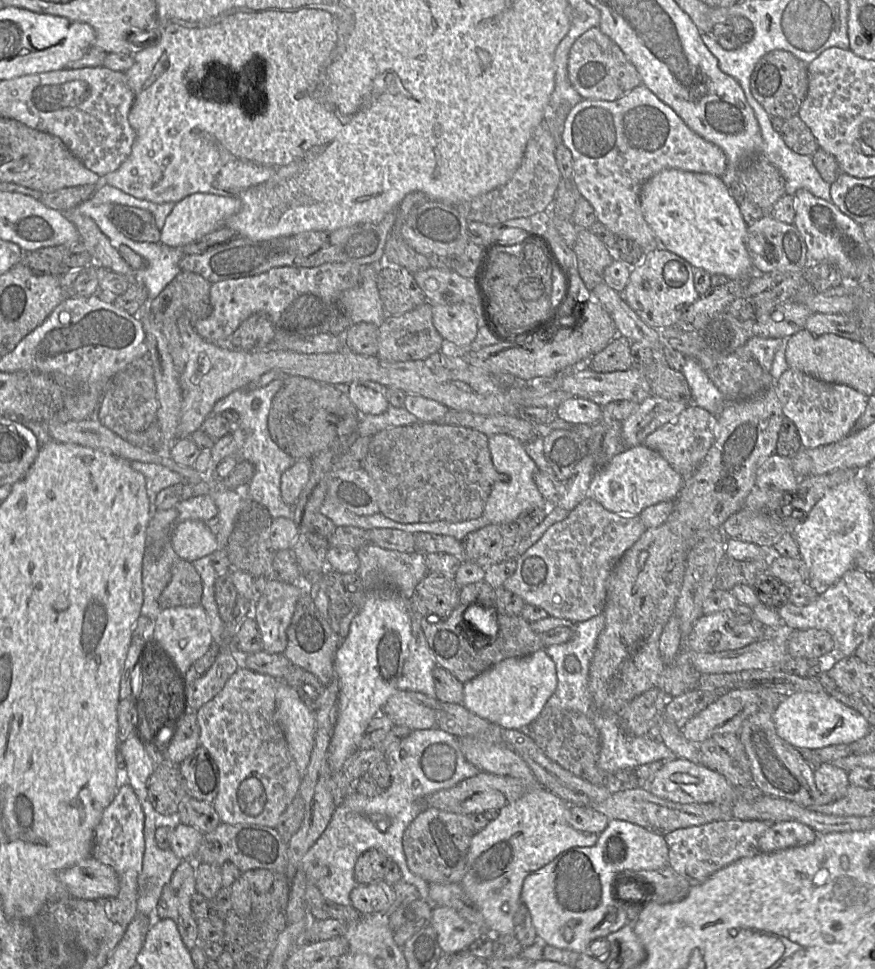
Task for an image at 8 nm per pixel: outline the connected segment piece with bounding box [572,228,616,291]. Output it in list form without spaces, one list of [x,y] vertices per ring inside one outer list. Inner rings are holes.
[[[579,228],[575,244],[575,268],[586,287],[592,291],[596,285],[604,281],[604,270],[616,256],[591,231]]]

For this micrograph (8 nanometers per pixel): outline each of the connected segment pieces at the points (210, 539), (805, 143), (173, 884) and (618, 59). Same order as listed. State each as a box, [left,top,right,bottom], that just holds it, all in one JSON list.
[[170,520,218,562],[779,115,819,156],[157,859,199,951],[567,28,641,101]]

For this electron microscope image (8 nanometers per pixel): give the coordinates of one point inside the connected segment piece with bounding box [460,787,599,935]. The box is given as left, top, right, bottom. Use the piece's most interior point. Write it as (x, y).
(529, 833)

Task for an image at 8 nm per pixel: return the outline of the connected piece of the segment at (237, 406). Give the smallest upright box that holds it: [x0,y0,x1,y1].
[211,377,296,519]

